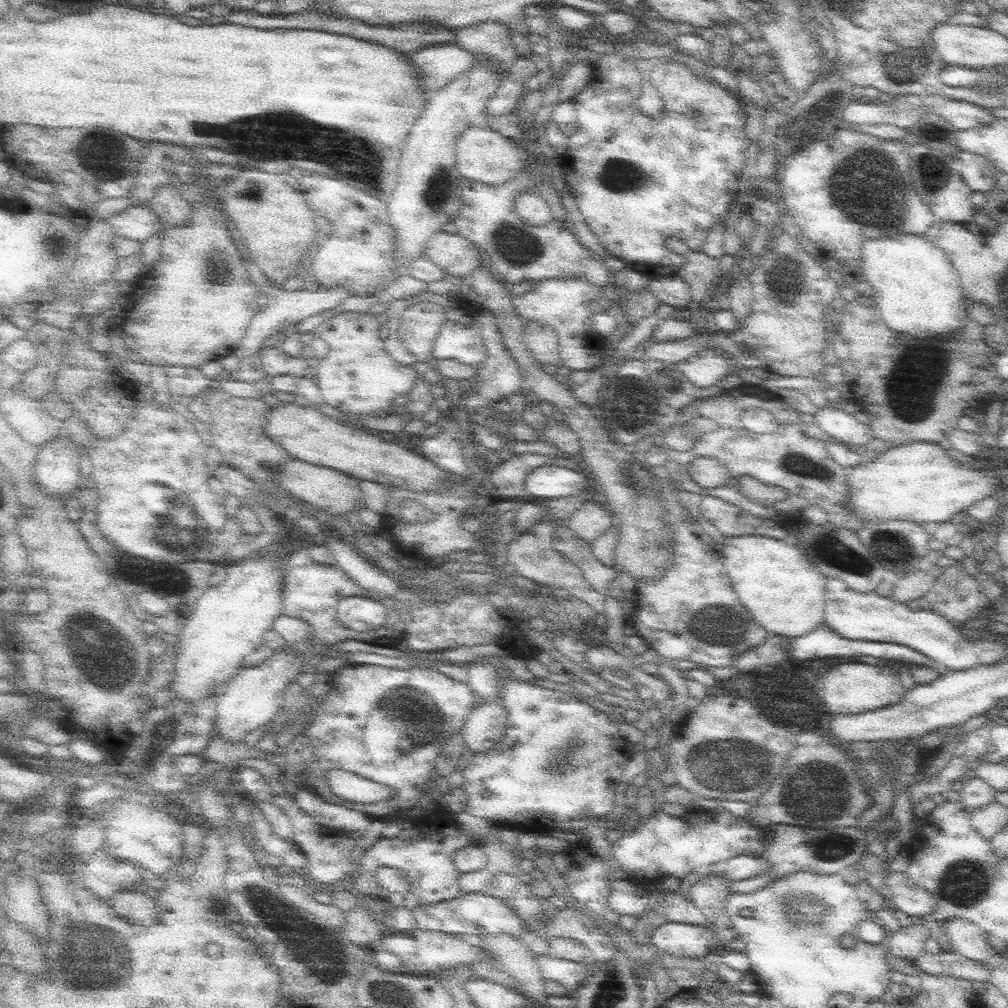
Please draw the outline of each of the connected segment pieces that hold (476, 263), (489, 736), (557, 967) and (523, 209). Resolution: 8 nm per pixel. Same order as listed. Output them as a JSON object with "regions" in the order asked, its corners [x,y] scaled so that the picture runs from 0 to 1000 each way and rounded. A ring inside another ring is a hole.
{"regions":[[[[447,226],[437,228],[425,239],[422,253],[442,268],[443,272],[456,276],[468,272],[478,261],[473,243]]],[[[499,694],[473,697],[457,723],[461,742],[470,748],[482,746],[497,735],[502,726],[504,705]]],[[[532,946],[531,951],[536,961],[536,966],[542,973],[551,972],[556,974],[563,982],[575,980],[577,974],[583,970],[583,966],[587,963],[587,960],[580,956],[567,952],[551,951],[543,946]]],[[[531,187],[516,192],[511,197],[511,207],[518,220],[524,224],[541,224],[549,217],[546,201]]]]}

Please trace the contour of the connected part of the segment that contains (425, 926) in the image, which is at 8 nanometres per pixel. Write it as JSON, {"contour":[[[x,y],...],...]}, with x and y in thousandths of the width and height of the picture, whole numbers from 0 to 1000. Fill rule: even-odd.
{"contour":[[[484,881],[477,885],[462,885],[452,891],[423,899],[415,898],[410,903],[414,921],[417,923],[431,923],[442,927],[494,927],[504,926],[515,930],[523,925],[522,918],[505,895],[494,893],[485,887]]]}

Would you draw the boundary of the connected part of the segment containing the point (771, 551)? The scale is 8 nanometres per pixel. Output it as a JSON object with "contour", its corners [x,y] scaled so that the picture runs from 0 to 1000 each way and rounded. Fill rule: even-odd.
{"contour":[[[762,532],[718,534],[717,560],[736,599],[762,629],[792,633],[810,625],[818,615],[820,573],[792,544]]]}

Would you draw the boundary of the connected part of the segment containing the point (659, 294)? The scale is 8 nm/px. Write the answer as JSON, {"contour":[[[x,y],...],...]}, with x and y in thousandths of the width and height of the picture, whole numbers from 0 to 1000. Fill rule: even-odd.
{"contour":[[[671,272],[668,275],[646,277],[644,287],[648,290],[653,300],[669,305],[671,311],[679,310],[688,304],[688,296],[684,282]]]}

